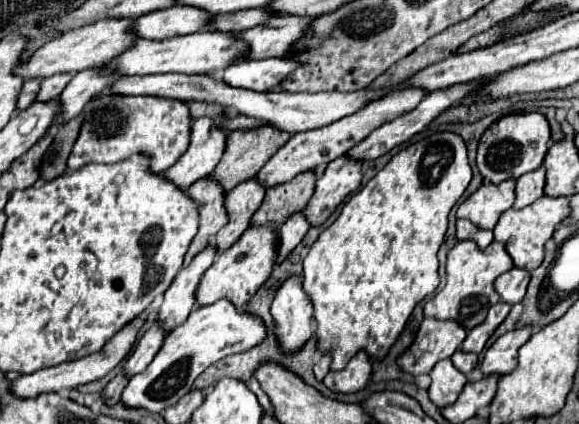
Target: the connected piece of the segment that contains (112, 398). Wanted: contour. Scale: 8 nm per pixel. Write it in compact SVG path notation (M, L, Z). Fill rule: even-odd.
M124 373L116 375L116 377L104 387L104 403L106 403L106 405L116 405L116 403L120 401L120 395L122 395L126 383L128 383L128 377L126 377Z

